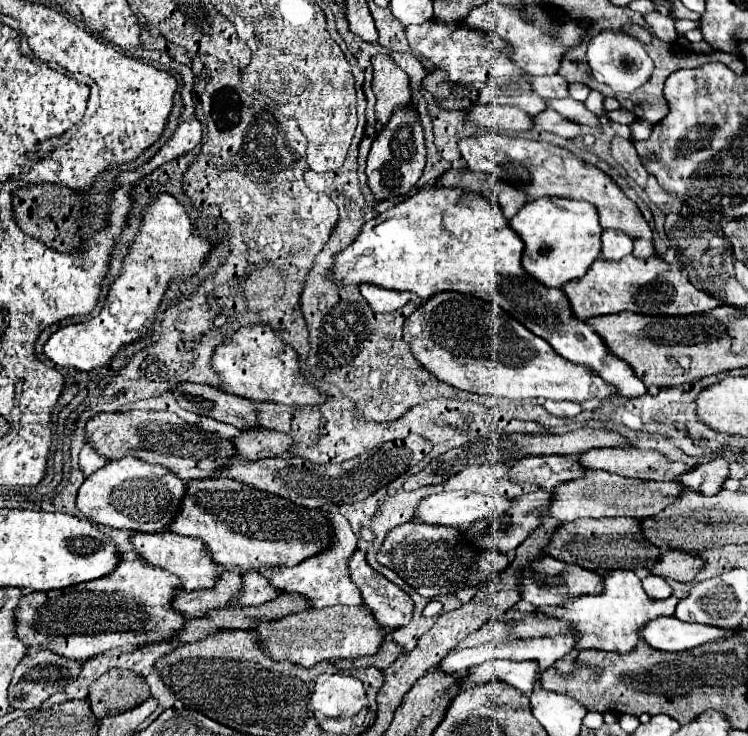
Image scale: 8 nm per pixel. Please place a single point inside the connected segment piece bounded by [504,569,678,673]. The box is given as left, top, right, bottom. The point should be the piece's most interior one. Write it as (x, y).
(611, 621)

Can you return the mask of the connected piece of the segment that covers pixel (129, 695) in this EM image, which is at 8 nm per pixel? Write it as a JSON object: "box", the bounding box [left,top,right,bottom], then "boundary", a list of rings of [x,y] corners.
{"box":[90,669,150,719],"boundary":[[[110,669],[90,685],[92,713],[98,719],[124,713],[150,697],[146,679],[128,669]]]}

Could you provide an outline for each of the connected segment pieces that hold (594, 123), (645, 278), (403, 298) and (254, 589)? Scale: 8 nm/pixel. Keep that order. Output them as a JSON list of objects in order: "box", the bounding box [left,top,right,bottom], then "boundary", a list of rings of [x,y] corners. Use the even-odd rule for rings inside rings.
[{"box":[546,97,602,133],"boundary":[[[566,97],[566,99],[552,99],[552,101],[546,101],[548,103],[548,107],[552,107],[554,111],[558,111],[558,113],[562,113],[566,119],[570,119],[570,121],[574,121],[574,123],[580,123],[580,125],[588,125],[588,127],[592,127],[592,129],[596,129],[596,131],[600,131],[602,133],[602,127],[600,127],[600,119],[594,115],[594,113],[590,113],[586,107],[584,107],[584,103],[578,103],[578,101],[574,101],[572,97]]]},{"box":[562,255,722,321],"boundary":[[[626,255],[620,261],[606,261],[598,257],[582,277],[562,285],[562,291],[570,299],[574,315],[582,321],[620,311],[634,311],[642,315],[692,315],[722,305],[716,297],[690,285],[678,267],[666,263],[658,255],[648,259]]]},{"box":[362,285,412,313],"boundary":[[[362,285],[362,295],[366,297],[368,305],[376,313],[388,313],[404,307],[412,295],[408,291],[392,291],[392,289],[378,289],[376,285]]]},{"box":[236,571,280,607],"boundary":[[[248,571],[242,575],[242,581],[244,581],[242,597],[236,599],[238,607],[240,605],[262,605],[280,595],[280,591],[274,589],[274,585],[270,585],[270,581],[266,581],[266,577],[260,573]]]}]

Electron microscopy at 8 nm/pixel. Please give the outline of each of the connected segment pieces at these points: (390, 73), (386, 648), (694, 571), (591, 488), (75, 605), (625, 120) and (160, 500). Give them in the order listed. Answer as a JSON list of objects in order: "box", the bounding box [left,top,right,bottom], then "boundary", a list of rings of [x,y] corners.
[{"box":[370,53,410,125],"boundary":[[[386,53],[372,55],[370,61],[374,67],[372,91],[376,95],[376,119],[384,125],[398,105],[406,105],[410,101],[410,79]]]},{"box":[356,639,404,669],"boundary":[[[388,639],[388,643],[384,643],[376,655],[366,655],[366,657],[356,659],[356,669],[360,669],[360,667],[386,669],[386,667],[390,667],[390,665],[396,661],[396,657],[400,657],[402,653],[404,653],[402,645],[398,645],[398,643],[394,643],[394,641]]]},{"box":[652,551,704,583],"boundary":[[[666,551],[662,553],[662,561],[652,567],[654,575],[660,577],[672,577],[674,581],[690,583],[704,567],[704,561],[698,555],[692,553],[680,553],[680,551]]]},{"box":[548,471,684,521],"boundary":[[[588,471],[582,479],[562,483],[552,491],[554,501],[548,505],[548,515],[560,521],[574,521],[580,517],[636,517],[646,519],[654,517],[666,505],[672,505],[680,495],[684,487],[678,481],[660,483],[660,481],[642,481],[632,477],[622,477],[616,473],[606,471]]]},{"box":[16,547,186,661],"boundary":[[[128,547],[118,567],[98,581],[50,593],[36,591],[24,595],[16,609],[16,631],[28,647],[50,649],[76,661],[86,661],[118,647],[124,651],[140,649],[166,641],[184,629],[186,617],[172,607],[178,589],[182,589],[182,585],[176,575],[146,565],[146,561]]]},{"box":[606,108,635,125],"boundary":[[[619,108],[614,111],[608,111],[606,116],[611,121],[617,122],[620,124],[629,125],[635,121],[635,116],[631,112],[629,112],[625,109],[622,109],[622,108]]]},{"box":[78,457,186,533],"boundary":[[[122,457],[110,461],[104,469],[90,475],[78,491],[78,509],[82,515],[98,525],[124,527],[142,533],[168,531],[170,521],[178,515],[182,497],[186,495],[186,483],[172,471],[150,465],[136,457]]]}]

